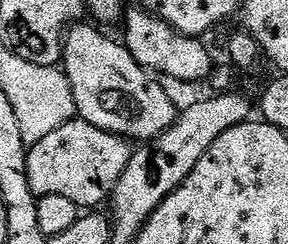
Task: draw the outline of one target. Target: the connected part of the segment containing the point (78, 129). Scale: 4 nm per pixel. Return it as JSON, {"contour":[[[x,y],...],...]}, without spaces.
{"contour":[[[74,118],[71,122],[59,126],[55,134],[47,134],[47,138],[35,142],[28,149],[27,178],[30,180],[31,190],[38,198],[47,194],[60,194],[63,198],[75,202],[82,210],[93,210],[112,197],[119,178],[123,178],[123,170],[127,170],[130,155],[130,141],[107,130],[99,130],[99,126],[91,126],[86,120]]]}

